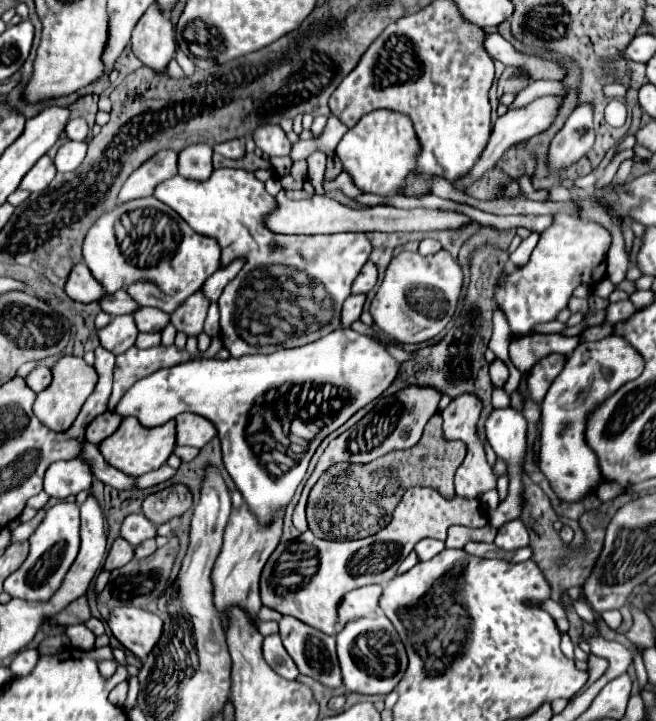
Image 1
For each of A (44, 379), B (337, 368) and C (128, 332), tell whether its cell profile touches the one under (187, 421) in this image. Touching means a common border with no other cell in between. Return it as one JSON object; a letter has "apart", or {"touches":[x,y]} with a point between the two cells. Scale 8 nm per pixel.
{"A":"apart","B":{"touches":[200,416]},"C":"apart"}

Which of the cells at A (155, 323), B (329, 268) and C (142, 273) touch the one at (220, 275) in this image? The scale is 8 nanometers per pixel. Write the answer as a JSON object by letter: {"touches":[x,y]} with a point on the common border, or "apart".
{"A":"apart","B":{"touches":[235,276]},"C":{"touches":[209,277]}}

